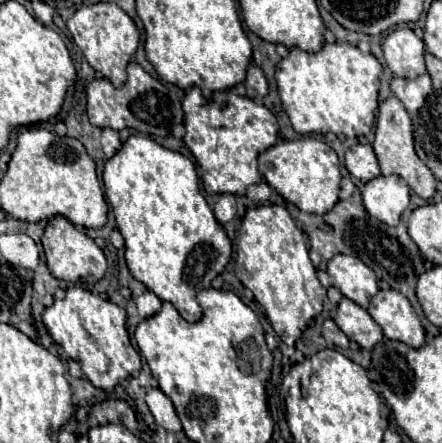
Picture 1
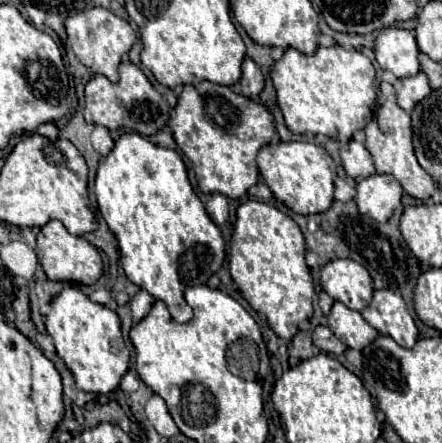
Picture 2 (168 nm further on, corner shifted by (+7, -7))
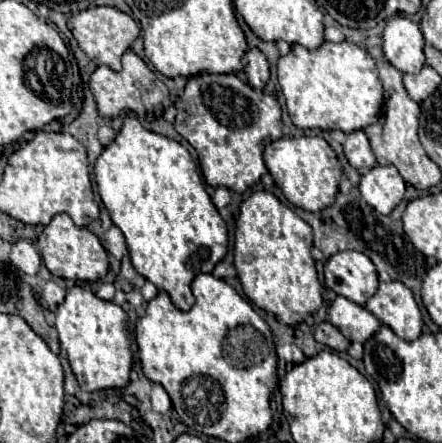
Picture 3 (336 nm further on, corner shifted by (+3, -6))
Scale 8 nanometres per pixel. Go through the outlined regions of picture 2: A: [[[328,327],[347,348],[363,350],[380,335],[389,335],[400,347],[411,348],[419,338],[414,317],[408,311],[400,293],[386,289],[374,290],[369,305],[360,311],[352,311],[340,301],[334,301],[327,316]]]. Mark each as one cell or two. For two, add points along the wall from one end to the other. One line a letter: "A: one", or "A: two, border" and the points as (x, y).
A: two, border (360, 312), (369, 323), (380, 334)

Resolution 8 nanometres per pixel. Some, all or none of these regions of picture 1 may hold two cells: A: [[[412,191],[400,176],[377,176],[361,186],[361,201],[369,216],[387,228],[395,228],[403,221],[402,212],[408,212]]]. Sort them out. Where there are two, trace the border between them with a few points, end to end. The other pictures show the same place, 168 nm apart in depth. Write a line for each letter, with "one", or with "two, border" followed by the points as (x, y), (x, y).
A: one

